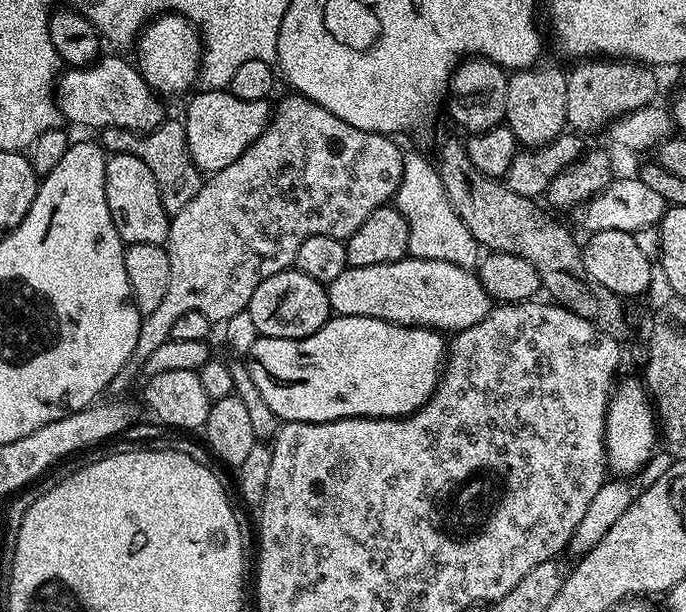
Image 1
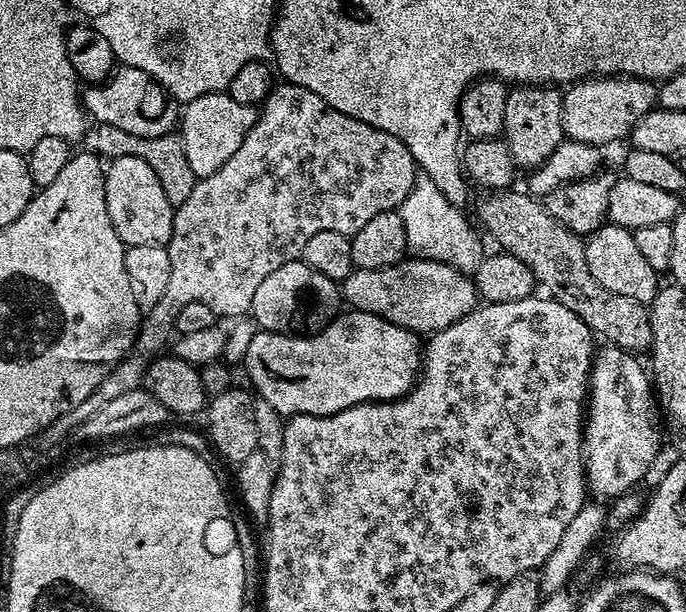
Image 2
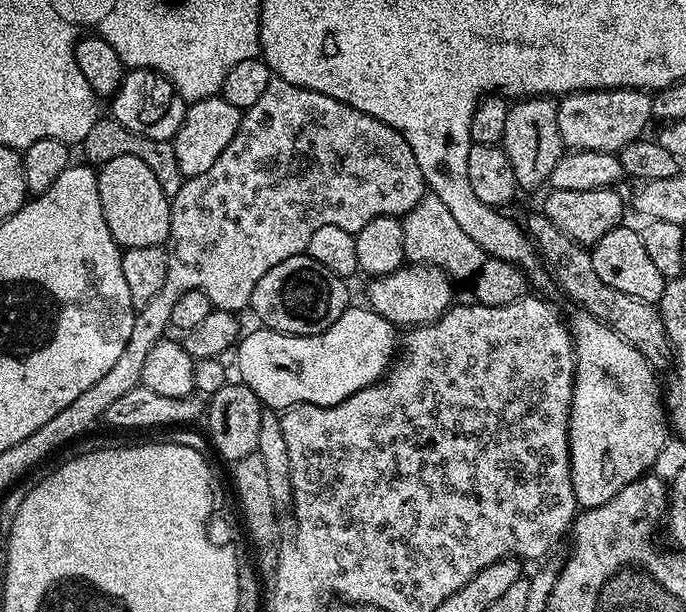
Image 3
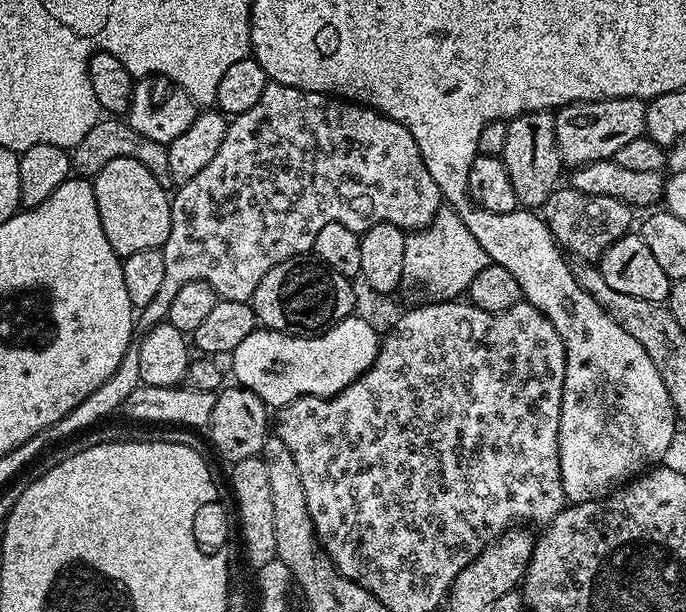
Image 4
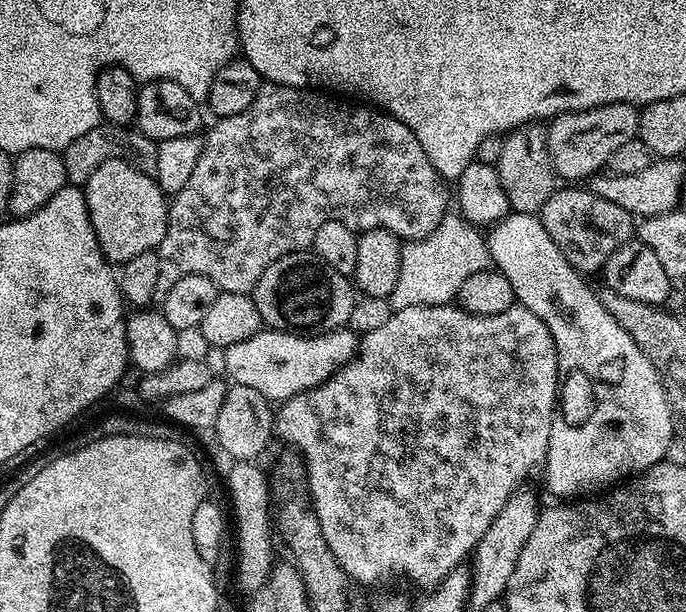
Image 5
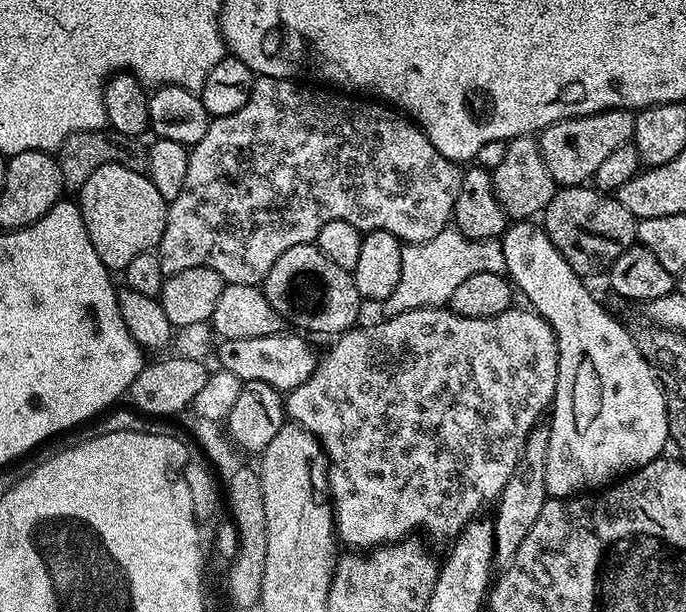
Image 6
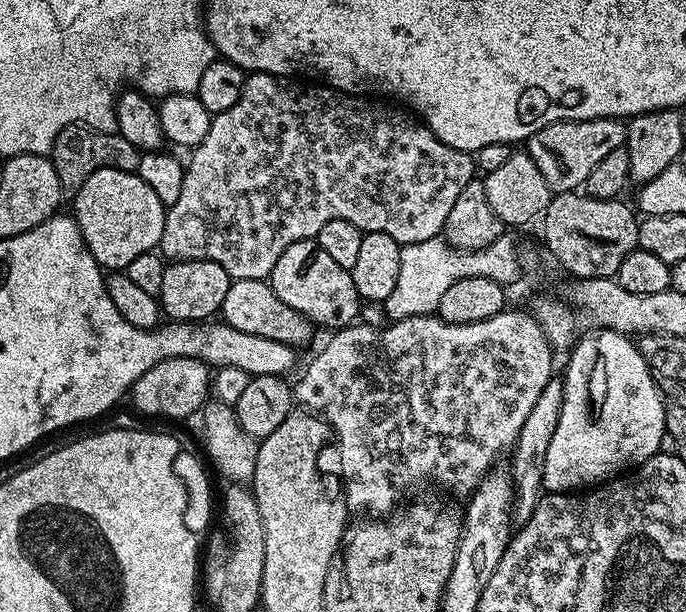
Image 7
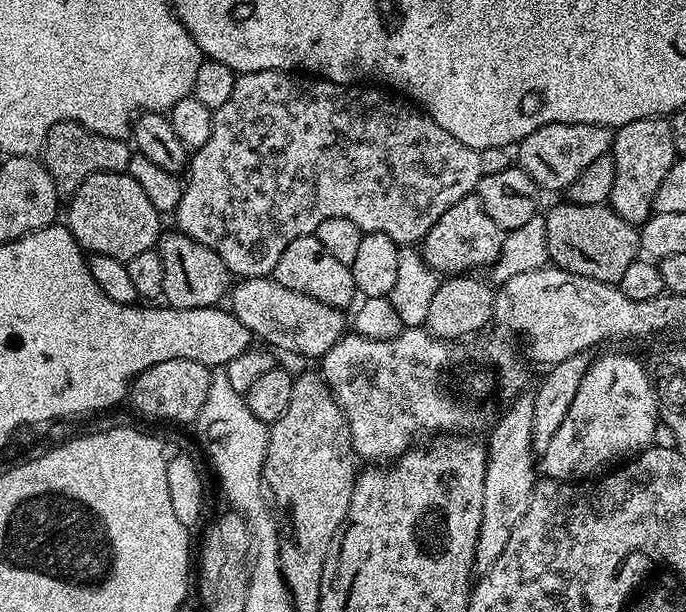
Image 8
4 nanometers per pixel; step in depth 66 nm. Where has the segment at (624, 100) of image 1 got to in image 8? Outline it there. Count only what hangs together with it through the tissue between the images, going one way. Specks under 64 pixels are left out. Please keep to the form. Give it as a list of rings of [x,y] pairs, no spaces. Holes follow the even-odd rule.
[[[547,124],[534,130],[534,134],[530,134],[525,140],[521,140],[514,156],[518,161],[518,167],[530,174],[530,178],[534,178],[537,189],[544,191],[545,188],[548,192],[563,193],[570,186],[570,182],[574,182],[574,178],[578,178],[578,174],[582,174],[582,170],[586,170],[590,162],[594,162],[594,158],[609,155],[613,135],[613,129],[602,124]]]

